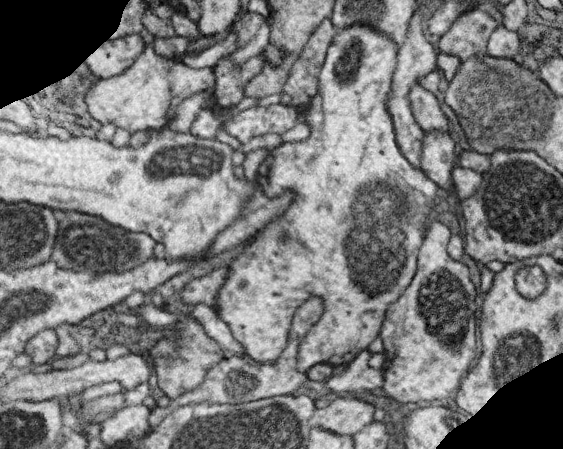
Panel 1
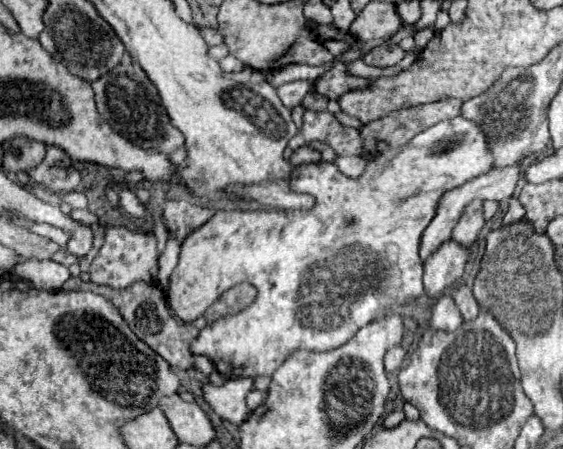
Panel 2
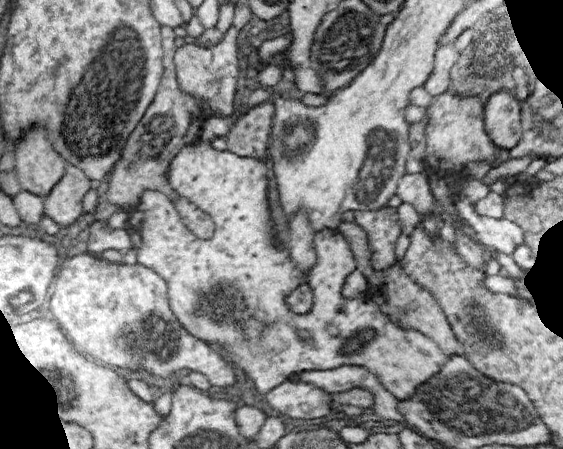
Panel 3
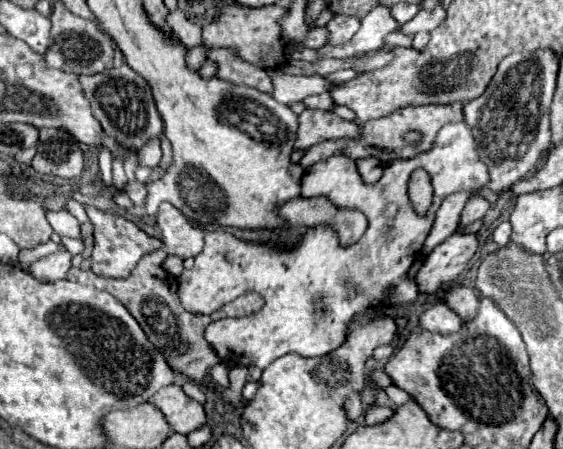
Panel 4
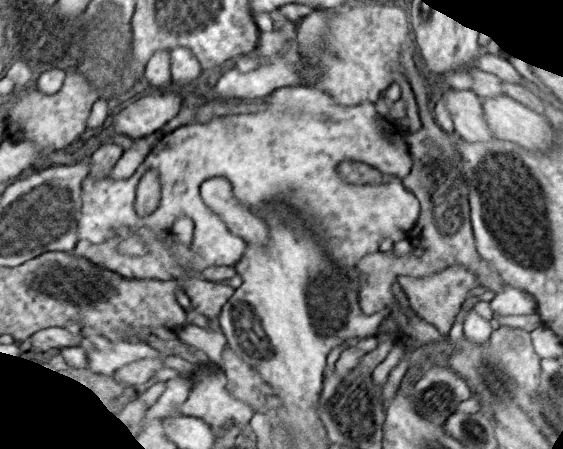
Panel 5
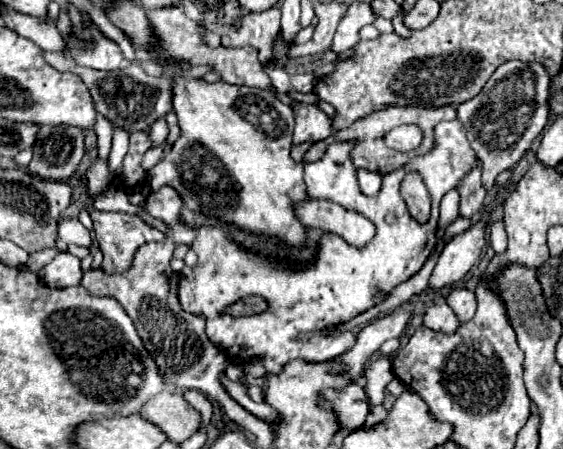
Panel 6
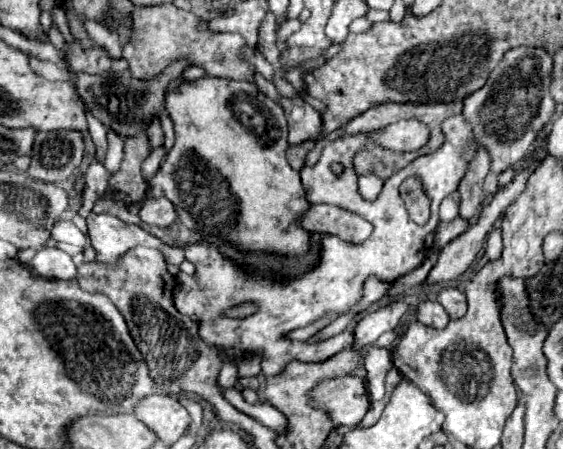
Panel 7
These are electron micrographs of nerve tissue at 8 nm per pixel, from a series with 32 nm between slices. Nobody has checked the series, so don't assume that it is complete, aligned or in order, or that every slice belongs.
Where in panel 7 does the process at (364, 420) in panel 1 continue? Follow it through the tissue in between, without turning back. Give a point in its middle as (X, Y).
(164, 414)

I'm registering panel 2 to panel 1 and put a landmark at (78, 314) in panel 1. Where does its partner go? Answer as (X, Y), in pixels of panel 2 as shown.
(76, 154)

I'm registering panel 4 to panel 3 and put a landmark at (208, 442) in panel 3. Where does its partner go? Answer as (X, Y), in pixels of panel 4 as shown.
(453, 368)

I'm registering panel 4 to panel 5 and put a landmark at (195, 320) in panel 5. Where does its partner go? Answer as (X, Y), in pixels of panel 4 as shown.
(317, 100)

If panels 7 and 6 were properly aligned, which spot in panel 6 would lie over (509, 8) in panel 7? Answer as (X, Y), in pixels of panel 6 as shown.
(502, 26)

